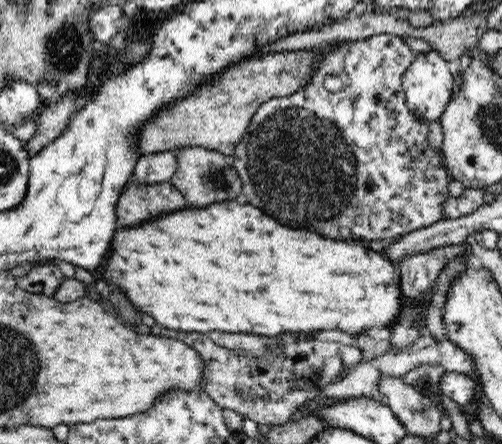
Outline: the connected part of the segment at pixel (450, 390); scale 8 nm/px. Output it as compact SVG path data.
M446 372L437 383L437 391L451 397L462 407L479 397L481 388L471 374Z

